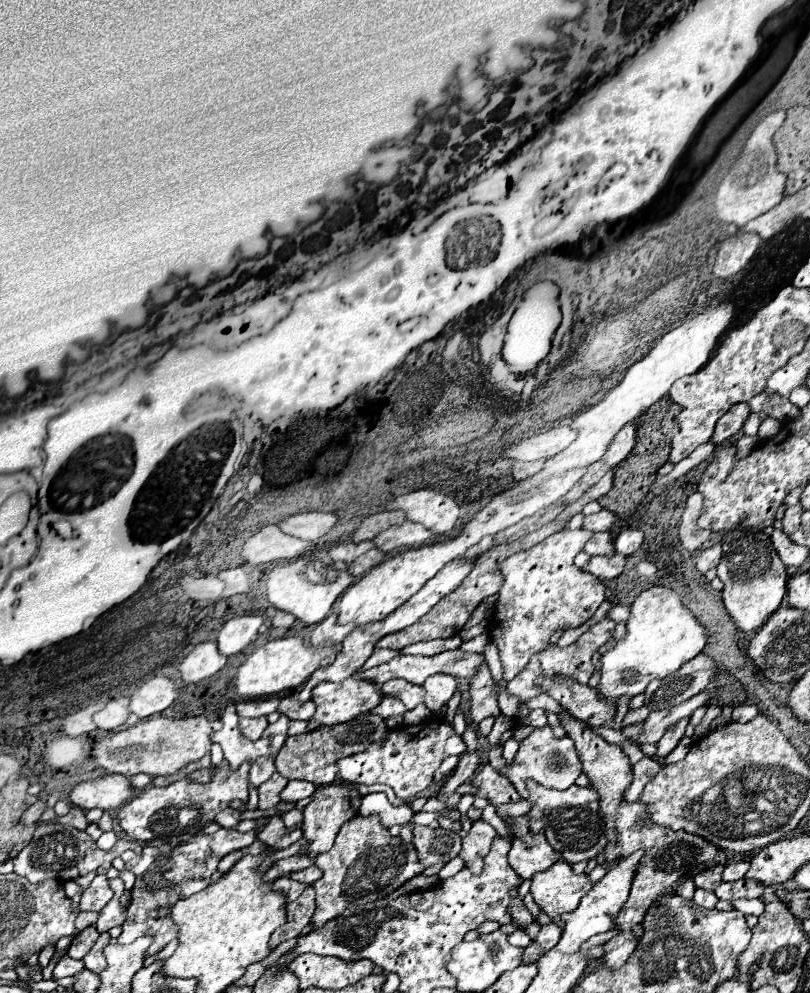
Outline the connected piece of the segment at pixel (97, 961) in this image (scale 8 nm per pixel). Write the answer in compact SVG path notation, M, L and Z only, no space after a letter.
M105 932L105 934L101 934L99 938L97 938L97 942L95 942L95 946L89 950L89 954L83 958L83 962L85 962L85 968L89 968L91 972L101 972L105 966L107 966L107 962L105 962L105 956L103 956L103 950L105 950L105 946L109 944L109 940L111 940L111 936Z

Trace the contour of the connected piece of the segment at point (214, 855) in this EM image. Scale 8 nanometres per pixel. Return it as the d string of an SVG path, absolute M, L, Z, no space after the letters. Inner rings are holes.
M221 828L219 832L211 836L195 836L193 842L183 844L183 846L169 846L169 844L145 846L141 854L127 850L121 858L125 862L125 868L137 874L137 882L131 890L131 904L127 906L127 920L123 924L123 932L117 940L121 944L129 944L143 934L151 934L155 940L147 956L163 950L165 944L177 938L177 932L179 932L177 924L169 918L169 912L175 906L175 902L181 898L189 898L191 894L197 894L203 888L207 888L211 884L209 878L217 870L219 860L233 850L249 846L253 840L255 840L255 832L241 834L237 830ZM157 862L161 864L157 866Z

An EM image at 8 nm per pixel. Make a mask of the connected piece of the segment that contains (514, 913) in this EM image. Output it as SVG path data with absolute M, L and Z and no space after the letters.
M517 888L515 890L511 890L511 904L509 904L509 912L511 912L511 920L521 928L521 930L525 930L535 918L531 916L531 912L525 908L525 904L523 904L523 900L521 898L517 898L519 894L517 894Z

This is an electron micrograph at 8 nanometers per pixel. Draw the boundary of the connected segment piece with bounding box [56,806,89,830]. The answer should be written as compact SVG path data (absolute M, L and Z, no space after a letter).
M75 806L71 808L71 811L67 815L57 817L56 820L60 824L63 824L63 826L73 826L77 830L85 830L89 826L89 822L85 818L85 812L81 808L75 808Z

